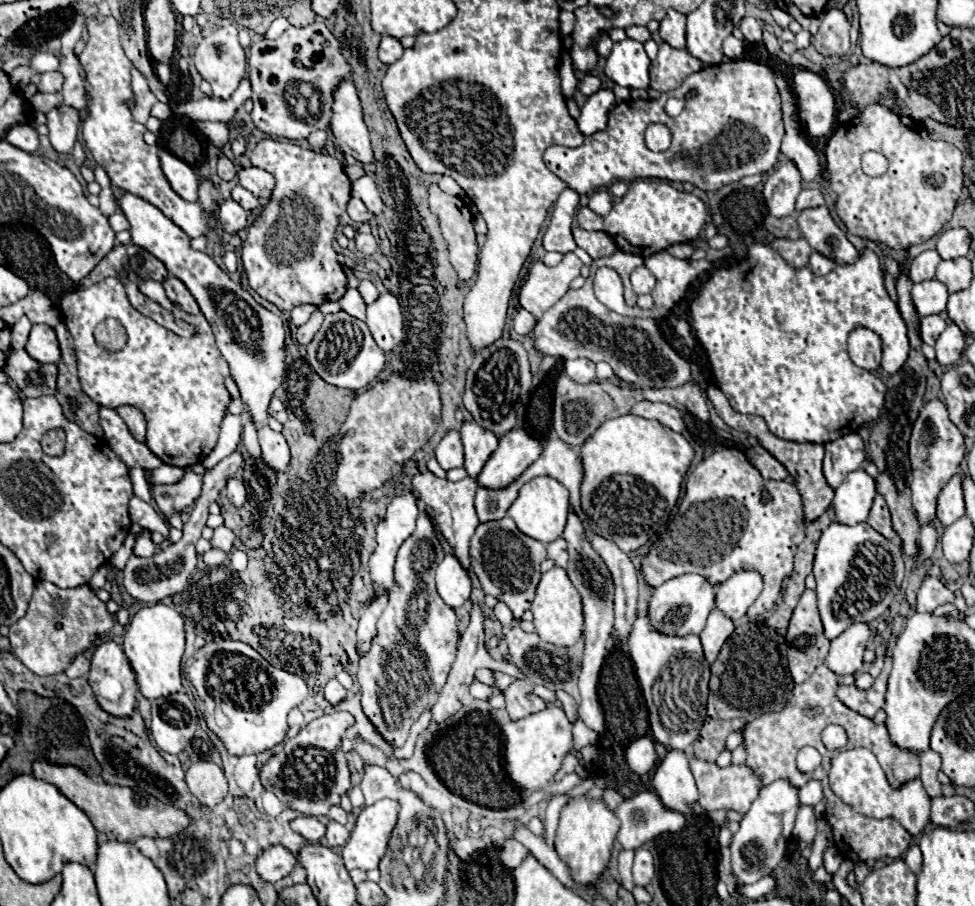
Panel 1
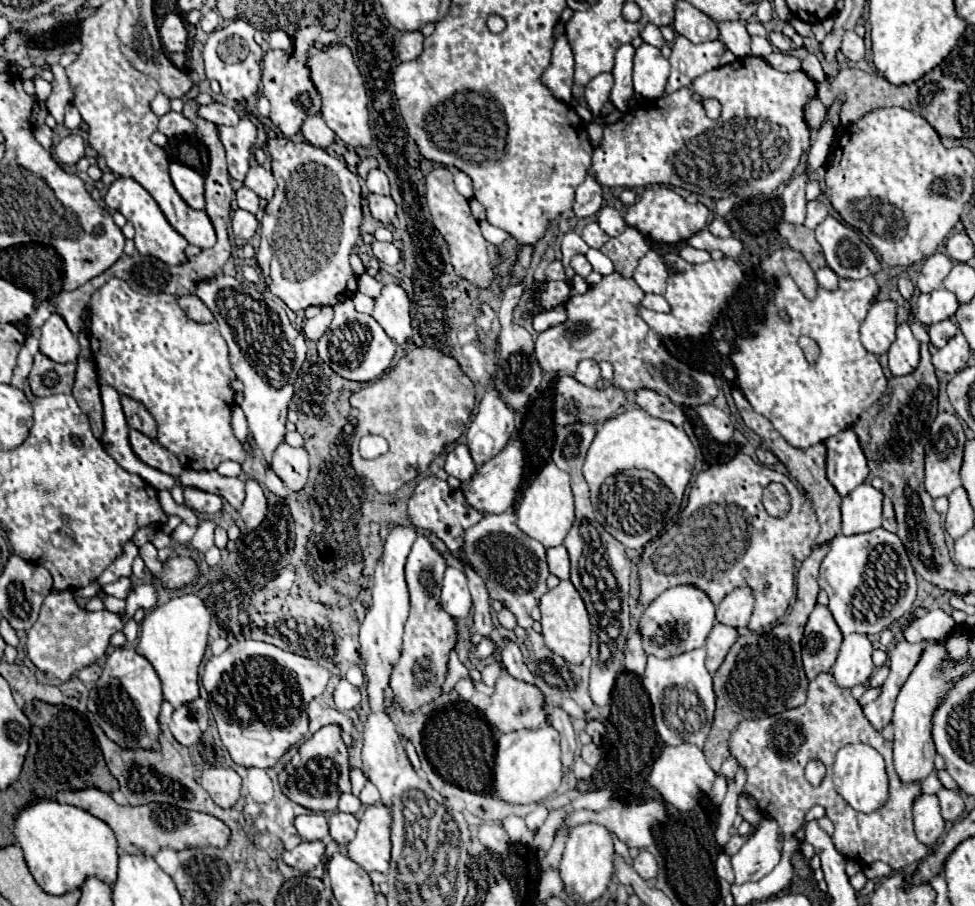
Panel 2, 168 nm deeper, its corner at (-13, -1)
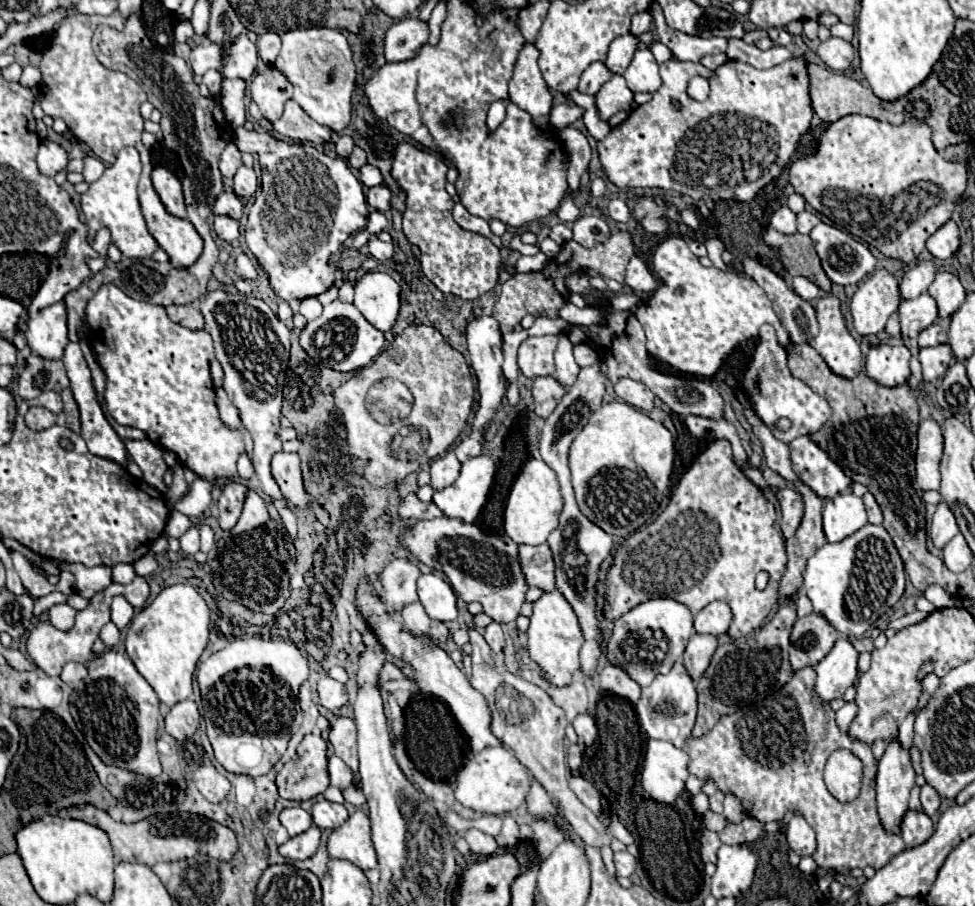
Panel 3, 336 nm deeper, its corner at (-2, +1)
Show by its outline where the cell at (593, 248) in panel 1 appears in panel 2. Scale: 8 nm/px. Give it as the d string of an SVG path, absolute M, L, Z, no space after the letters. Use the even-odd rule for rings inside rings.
M589 222L589 224L583 228L581 238L583 238L591 248L601 248L601 246L609 240L609 236L601 230L601 226L599 226L597 222Z

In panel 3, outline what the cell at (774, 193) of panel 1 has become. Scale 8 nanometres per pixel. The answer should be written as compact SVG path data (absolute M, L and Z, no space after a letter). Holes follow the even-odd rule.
M782 204L774 214L772 214L772 222L770 226L778 232L784 232L784 234L794 234L796 232L796 214L786 206Z

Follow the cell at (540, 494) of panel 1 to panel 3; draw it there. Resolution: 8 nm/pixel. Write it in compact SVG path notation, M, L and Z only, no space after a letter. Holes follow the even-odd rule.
M528 460L518 474L512 492L508 496L504 512L504 530L516 544L544 544L548 534L558 526L558 514L562 512L562 494L554 470L544 460Z

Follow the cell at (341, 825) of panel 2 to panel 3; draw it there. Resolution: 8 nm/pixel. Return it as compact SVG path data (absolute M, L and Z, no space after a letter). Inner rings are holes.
M318 800L312 806L312 820L320 830L334 830L346 822L348 814L342 804L334 804L328 800Z

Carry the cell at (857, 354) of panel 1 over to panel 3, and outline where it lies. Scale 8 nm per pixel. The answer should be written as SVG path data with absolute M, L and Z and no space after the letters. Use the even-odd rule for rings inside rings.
M886 270L870 274L850 300L854 328L860 336L876 336L900 304L896 278Z

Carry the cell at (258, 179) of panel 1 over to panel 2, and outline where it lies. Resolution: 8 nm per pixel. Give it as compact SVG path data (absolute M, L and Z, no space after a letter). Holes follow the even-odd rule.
M253 166L247 172L247 178L243 182L247 188L251 188L261 200L271 200L273 192L277 188L277 182L273 178L273 174L269 170L265 170L263 166Z

